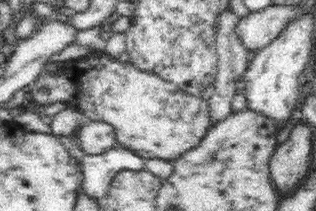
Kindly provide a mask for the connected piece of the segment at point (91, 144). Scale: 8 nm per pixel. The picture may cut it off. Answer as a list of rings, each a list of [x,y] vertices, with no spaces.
[[[90,120],[77,126],[75,136],[80,149],[89,155],[106,154],[118,146],[114,127],[107,122]]]

